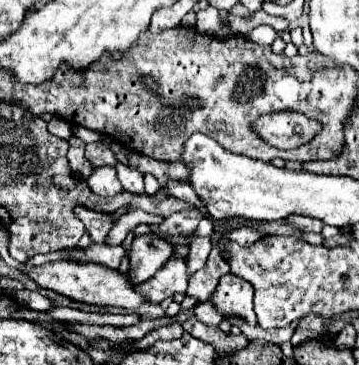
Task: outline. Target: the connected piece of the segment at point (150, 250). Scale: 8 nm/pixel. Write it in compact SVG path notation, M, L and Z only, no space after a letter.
M148 232L144 236L134 238L132 248L128 250L130 254L130 280L136 284L152 278L164 262L172 256L172 242L160 238L156 232Z

